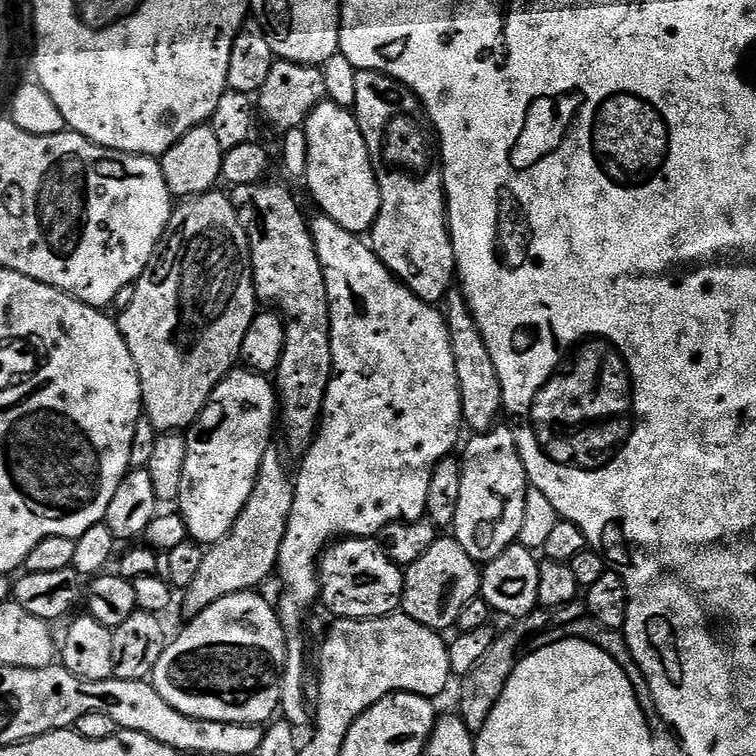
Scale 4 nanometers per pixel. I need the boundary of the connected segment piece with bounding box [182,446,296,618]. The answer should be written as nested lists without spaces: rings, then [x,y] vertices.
[[[276,446],[268,447],[254,482],[254,490],[250,494],[250,502],[246,502],[242,514],[238,514],[238,522],[234,522],[230,534],[226,534],[222,542],[211,545],[205,551],[198,575],[182,592],[185,617],[197,616],[206,610],[206,606],[214,606],[214,602],[230,594],[259,589],[259,584],[276,572],[278,550],[282,550],[282,538],[286,538],[296,493],[293,473],[288,473],[284,465],[285,453],[281,452]]]

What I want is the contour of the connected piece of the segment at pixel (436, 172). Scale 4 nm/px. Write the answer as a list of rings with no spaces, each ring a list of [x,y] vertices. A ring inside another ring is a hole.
[[[362,71],[356,77],[356,121],[380,182],[380,213],[370,233],[372,253],[423,304],[439,305],[453,291],[456,255],[448,231],[444,170],[438,163],[428,113],[412,91],[394,78]]]

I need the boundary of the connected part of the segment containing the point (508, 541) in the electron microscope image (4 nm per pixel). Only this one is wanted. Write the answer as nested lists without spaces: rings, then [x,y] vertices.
[[[497,426],[471,437],[462,455],[462,490],[458,501],[458,518],[452,528],[454,539],[481,565],[489,564],[502,550],[517,543],[522,530],[522,514],[526,514],[528,475],[516,445],[516,433],[510,427]]]

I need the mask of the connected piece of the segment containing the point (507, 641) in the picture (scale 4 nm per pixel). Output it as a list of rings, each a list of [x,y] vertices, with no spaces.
[[[577,598],[567,608],[533,612],[531,616],[526,616],[523,620],[513,623],[511,625],[513,628],[505,636],[503,633],[492,643],[492,648],[486,654],[484,661],[470,675],[459,681],[460,708],[458,708],[458,714],[473,734],[480,732],[482,726],[486,726],[486,718],[490,718],[490,710],[494,710],[498,698],[502,698],[502,690],[506,690],[506,682],[525,651],[524,643],[528,644],[539,632],[550,631],[552,628],[562,627],[566,623],[572,623],[587,616],[587,603],[583,599]]]

